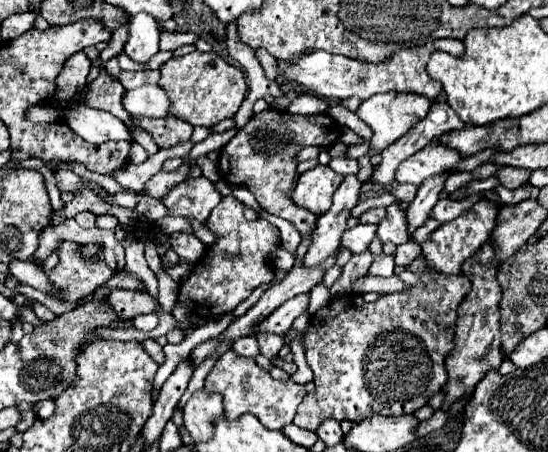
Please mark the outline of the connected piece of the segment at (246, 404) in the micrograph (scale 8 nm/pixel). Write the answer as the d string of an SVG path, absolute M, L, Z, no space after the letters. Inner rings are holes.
M233 349L223 353L217 363L213 365L211 373L205 379L205 391L219 393L223 395L223 407L225 407L225 417L229 421L239 419L245 413L253 413L267 429L283 429L289 425L295 417L295 411L299 403L305 397L305 387L297 385L293 381L277 381L269 375L269 371L263 371L255 359L251 357L241 357Z

